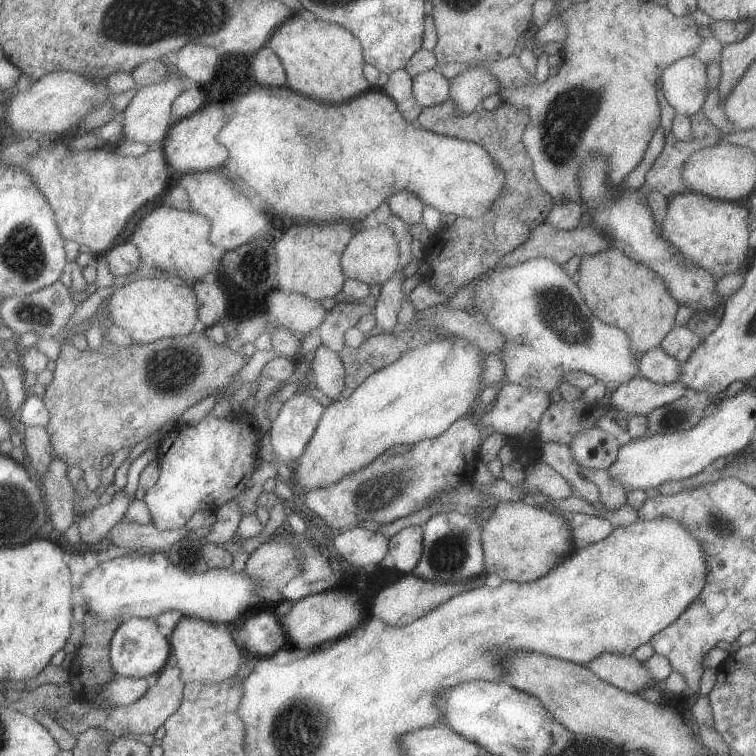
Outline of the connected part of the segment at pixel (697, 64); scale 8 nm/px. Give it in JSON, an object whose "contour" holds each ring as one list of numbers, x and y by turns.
{"contour":[[698,58,676,60,662,72,662,90,677,114,692,117,706,102,707,66]]}

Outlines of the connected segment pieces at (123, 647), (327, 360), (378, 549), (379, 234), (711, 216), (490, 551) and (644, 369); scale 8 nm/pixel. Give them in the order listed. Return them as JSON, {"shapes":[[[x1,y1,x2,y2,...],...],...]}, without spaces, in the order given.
{"shapes":[[[151,617,132,618,126,621,116,632,112,642,112,662,117,674,126,677,144,679,153,674,162,674,168,667,172,656,171,640,163,634,156,619]],[[326,344,321,345,316,351,316,357,312,363,317,380,316,386,327,396,334,400,342,400,342,392,346,390,347,385,347,367,340,356]],[[356,527,335,538,340,556,356,566,377,566,391,554,391,539,368,528]],[[376,224,373,228,362,229,356,234,347,253,343,257,343,268,347,278,357,279,372,286,386,285,399,271,402,270,402,254,400,254,400,240,388,224]],[[686,191,668,199,668,210,660,225,660,234,694,266,708,270,717,279,738,273,746,258,750,233,750,212,742,204,712,199]],[[507,501,495,506,490,518,480,525,486,575,496,574,502,581,521,584,548,574,575,548,568,520,559,512,550,513,542,507,524,502]],[[661,347,650,350,640,360,640,376,655,384,668,385,678,382,682,370,682,362,672,358]]]}

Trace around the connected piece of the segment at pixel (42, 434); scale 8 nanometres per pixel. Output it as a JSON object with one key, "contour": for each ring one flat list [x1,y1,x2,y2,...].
{"contour":[[47,427,27,428,26,433,26,454,27,460,38,469,38,473,46,474,50,470,50,466,57,459,54,449,51,447,52,432]]}

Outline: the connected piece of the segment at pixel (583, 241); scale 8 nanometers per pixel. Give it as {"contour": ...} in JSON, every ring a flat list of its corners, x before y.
{"contour":[[543,223,532,230,530,237,524,244,518,246,513,252,506,254,503,258,500,258,500,262,491,270,498,270,498,268,504,270,504,268,508,268,508,266,516,266,516,264,522,264,534,258,550,258,550,260,554,260,556,264,563,266,574,256,592,256,594,254,600,254,600,252,604,252,604,250,608,250,609,248,610,240,608,240,606,236,602,236,602,234,592,226,568,231,558,230,558,228,550,226,550,224]]}

